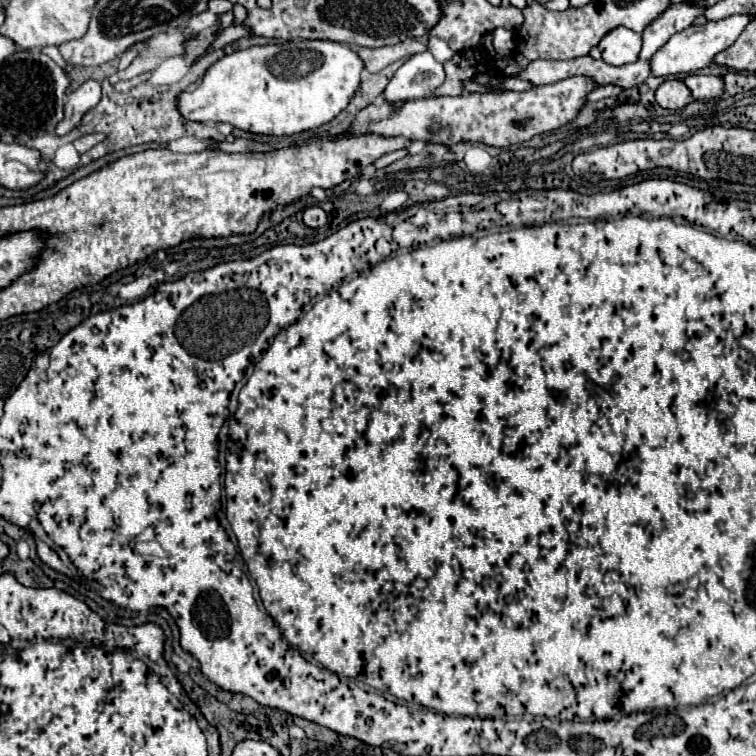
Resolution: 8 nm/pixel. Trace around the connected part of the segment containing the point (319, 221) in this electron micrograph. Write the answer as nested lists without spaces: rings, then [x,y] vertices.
[[[316,205],[306,207],[302,219],[304,219],[304,225],[308,225],[308,227],[312,227],[312,229],[326,225],[326,213],[324,213],[320,207],[316,207]]]

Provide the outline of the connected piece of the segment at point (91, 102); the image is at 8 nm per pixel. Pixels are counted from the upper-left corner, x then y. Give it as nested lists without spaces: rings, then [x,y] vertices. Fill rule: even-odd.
[[[86,81],[80,89],[72,91],[68,95],[68,103],[64,107],[64,119],[58,123],[56,127],[56,135],[62,137],[66,133],[70,133],[72,129],[76,129],[82,123],[82,117],[86,111],[94,109],[102,99],[102,89],[100,83],[96,81]]]

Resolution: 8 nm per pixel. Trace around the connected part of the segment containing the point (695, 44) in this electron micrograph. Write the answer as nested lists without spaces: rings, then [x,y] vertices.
[[[732,15],[722,21],[690,25],[688,29],[672,35],[672,39],[650,57],[650,75],[652,77],[670,77],[670,75],[680,75],[680,73],[696,73],[696,71],[708,67],[714,61],[716,53],[724,51],[738,39],[738,35],[746,27],[748,19],[750,19],[750,15]]]

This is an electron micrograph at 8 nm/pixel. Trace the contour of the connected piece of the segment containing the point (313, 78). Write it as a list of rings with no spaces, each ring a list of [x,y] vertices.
[[[288,41],[238,49],[210,65],[192,91],[178,95],[178,111],[190,121],[230,123],[254,135],[294,135],[332,121],[356,93],[360,73],[356,51],[334,41]]]

